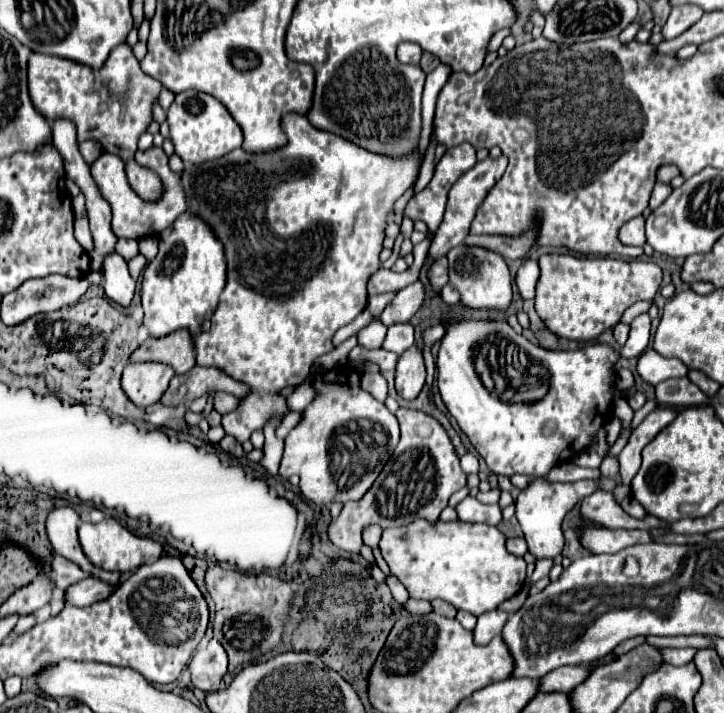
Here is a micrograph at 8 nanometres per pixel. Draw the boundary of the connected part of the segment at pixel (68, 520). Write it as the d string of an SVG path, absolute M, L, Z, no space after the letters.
M61 507L53 509L47 517L47 535L49 541L55 549L55 553L63 555L65 559L77 563L83 571L87 571L95 579L103 579L105 583L117 583L121 573L111 573L111 571L101 571L89 559L85 557L79 537L77 537L77 525L79 525L79 515L71 507Z

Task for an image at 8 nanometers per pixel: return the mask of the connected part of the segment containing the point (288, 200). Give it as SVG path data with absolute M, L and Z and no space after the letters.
M285 113L281 117L281 127L287 135L287 143L285 147L279 147L277 151L263 151L263 153L249 153L243 147L239 147L237 151L231 151L229 155L223 155L221 159L209 161L209 163L201 163L197 167L193 165L185 165L185 171L181 175L181 185L185 189L187 195L187 211L195 217L201 217L211 231L215 233L215 237L221 241L223 251L225 251L225 261L227 261L227 283L225 289L219 297L219 305L211 317L211 329L209 333L203 333L199 339L195 339L195 361L197 365L205 365L205 367L217 367L219 371L223 371L225 375L243 381L251 387L251 395L247 399L241 401L239 409L233 413L223 415L223 429L227 435L233 435L239 443L245 443L249 439L249 435L255 429L263 429L265 421L271 415L285 415L287 407L285 407L285 397L279 397L277 391L281 391L283 387L295 387L299 385L305 375L309 373L311 363L333 351L333 343L331 337L337 331L337 327L343 327L347 323L351 323L355 319L357 313L361 313L367 305L367 279L371 277L371 273L375 273L379 269L379 251L381 251L381 243L385 237L385 225L389 219L389 213L393 211L393 203L405 193L405 189L417 181L417 173L419 173L419 163L421 157L419 153L413 153L409 157L399 157L399 159L385 159L383 155L373 155L361 147L357 147L355 143L349 143L347 139L341 139L339 135L333 133L325 133L321 129L315 129L305 115L299 113Z

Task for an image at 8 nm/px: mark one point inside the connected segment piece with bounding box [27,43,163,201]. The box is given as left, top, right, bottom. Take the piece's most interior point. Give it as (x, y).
(59, 89)

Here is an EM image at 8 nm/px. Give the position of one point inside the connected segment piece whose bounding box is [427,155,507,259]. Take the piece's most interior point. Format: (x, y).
(466, 195)

